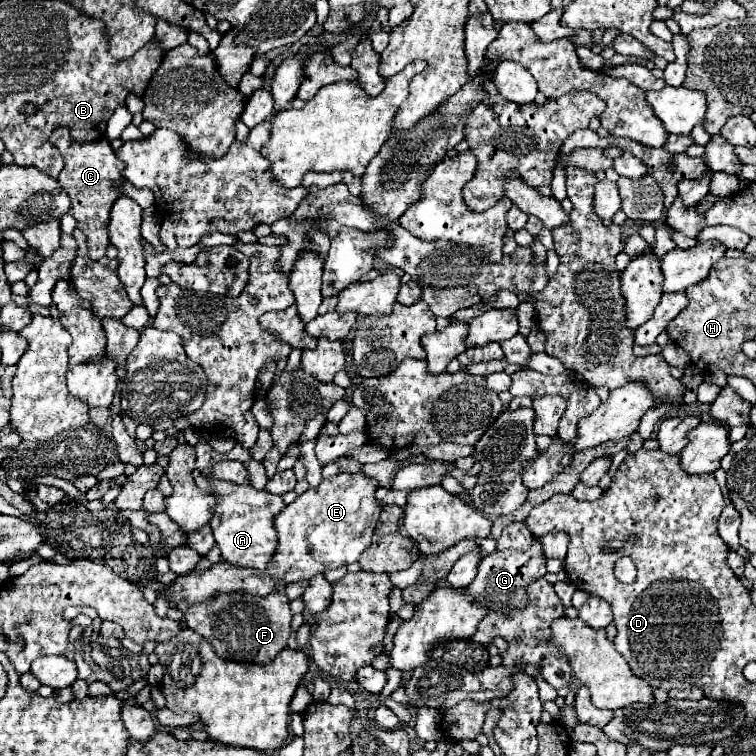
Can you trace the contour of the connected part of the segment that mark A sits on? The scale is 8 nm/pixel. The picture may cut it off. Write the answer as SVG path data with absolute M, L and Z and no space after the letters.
M199 475L195 481L201 489L207 489L219 497L219 507L215 507L211 529L215 535L215 543L221 549L221 559L241 567L265 569L277 549L277 531L273 525L273 517L285 507L285 503L281 505L281 495L259 491L253 485L209 481L209 477L205 475Z

